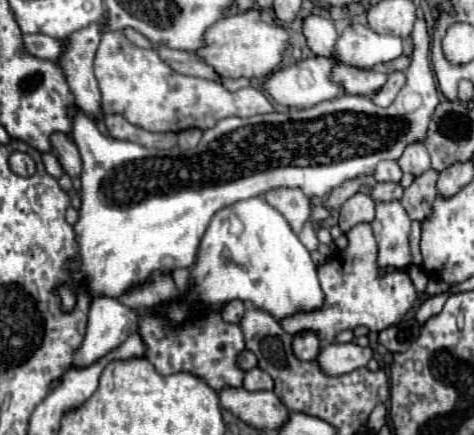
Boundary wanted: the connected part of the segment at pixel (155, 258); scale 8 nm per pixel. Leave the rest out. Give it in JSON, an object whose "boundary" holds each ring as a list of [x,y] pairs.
{"boundary":[[[422,16],[416,18],[412,42],[414,54],[412,64],[406,70],[406,84],[398,92],[396,100],[386,108],[372,104],[370,96],[340,94],[306,110],[272,112],[252,118],[230,116],[220,120],[220,124],[216,124],[214,128],[206,130],[194,150],[184,152],[178,146],[170,150],[158,150],[140,146],[130,140],[108,138],[96,128],[90,116],[86,116],[78,106],[72,106],[68,110],[72,118],[72,140],[76,142],[84,164],[80,174],[82,204],[78,210],[80,218],[74,224],[78,256],[70,260],[72,284],[58,284],[60,308],[64,312],[72,312],[76,306],[76,292],[82,286],[88,290],[90,298],[118,298],[130,288],[146,284],[152,272],[162,270],[162,258],[172,258],[176,268],[192,266],[196,262],[198,246],[212,216],[228,204],[260,196],[280,186],[302,188],[308,198],[324,198],[328,196],[330,188],[340,186],[348,178],[374,174],[380,160],[398,160],[408,144],[424,138],[430,116],[438,106],[436,82],[428,62],[430,38]]]}

